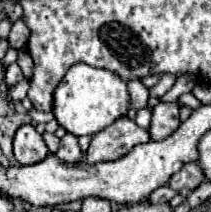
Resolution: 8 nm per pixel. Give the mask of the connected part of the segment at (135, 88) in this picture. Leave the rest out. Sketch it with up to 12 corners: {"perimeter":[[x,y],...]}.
{"perimeter":[[130,80],[132,98],[128,118],[148,104],[150,94],[142,80]]}

